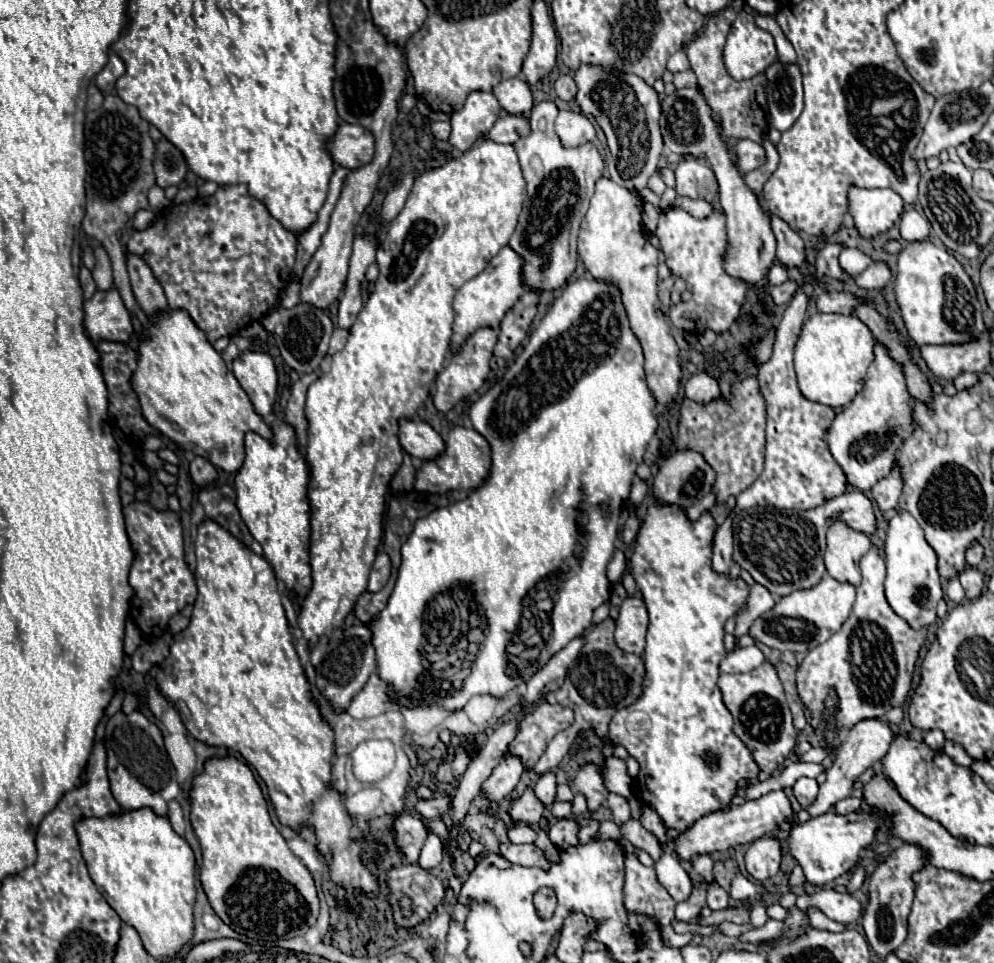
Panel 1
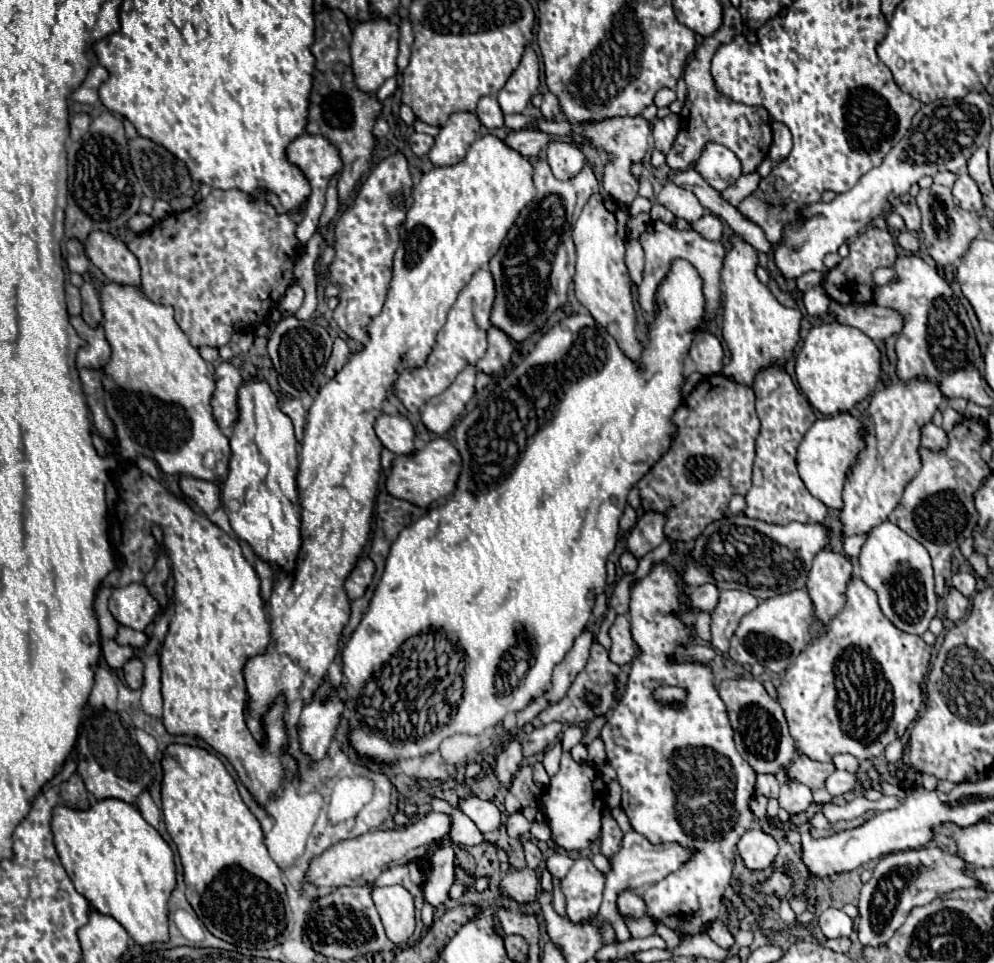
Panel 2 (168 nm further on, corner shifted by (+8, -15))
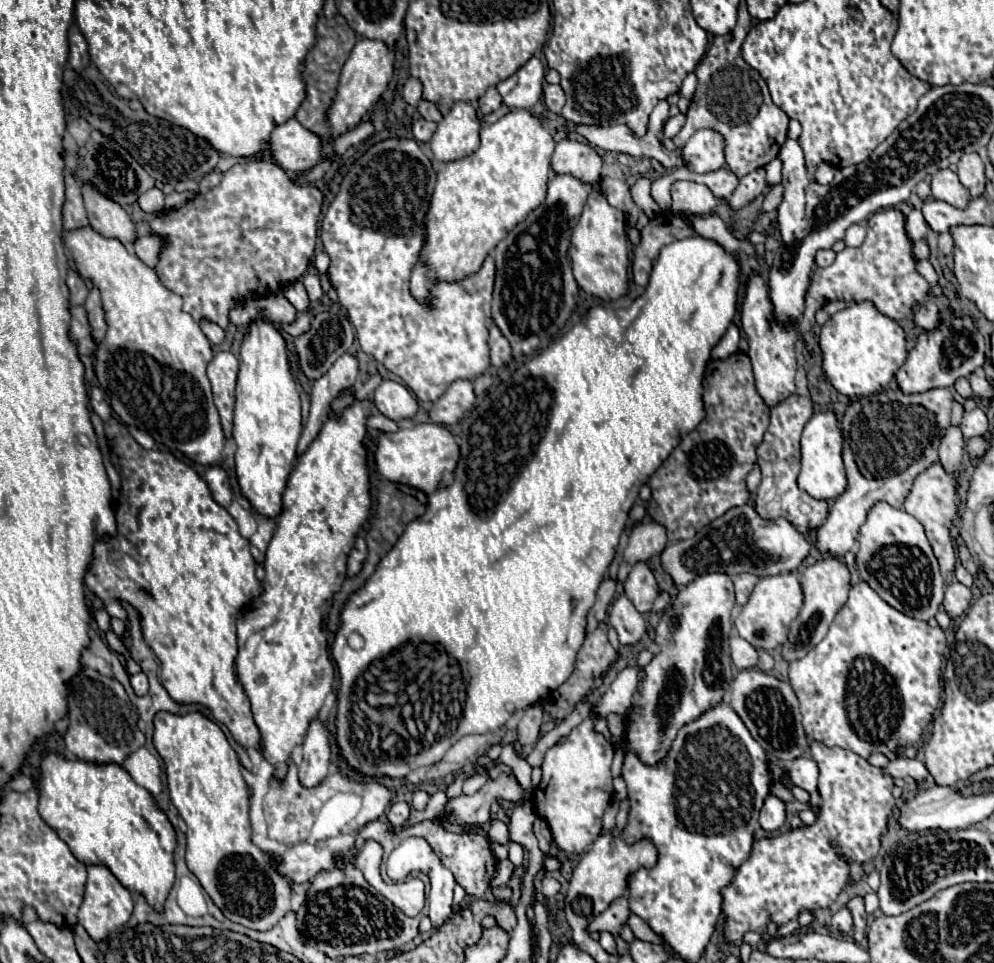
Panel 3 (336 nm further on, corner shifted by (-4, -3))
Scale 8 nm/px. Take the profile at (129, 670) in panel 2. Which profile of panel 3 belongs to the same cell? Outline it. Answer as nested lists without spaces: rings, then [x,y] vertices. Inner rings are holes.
[[[138,673],[138,675],[132,675],[130,677],[130,683],[132,683],[132,689],[136,695],[146,695],[148,693],[148,679],[144,673]]]

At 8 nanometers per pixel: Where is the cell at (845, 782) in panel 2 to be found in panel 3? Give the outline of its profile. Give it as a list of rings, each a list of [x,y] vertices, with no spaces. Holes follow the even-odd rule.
[[[898,757],[894,761],[888,763],[888,767],[884,767],[884,771],[892,777],[912,777],[916,781],[926,779],[930,773],[926,769],[926,765],[918,759],[908,759],[908,757]]]

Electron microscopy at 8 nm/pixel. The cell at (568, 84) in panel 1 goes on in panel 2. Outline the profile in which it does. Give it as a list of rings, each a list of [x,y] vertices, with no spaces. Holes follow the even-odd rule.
[[[544,93],[544,99],[542,99],[542,113],[546,119],[558,119],[560,117],[560,103],[556,99],[554,93]]]

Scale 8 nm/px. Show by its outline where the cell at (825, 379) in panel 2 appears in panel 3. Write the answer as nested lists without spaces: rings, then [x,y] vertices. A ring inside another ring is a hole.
[[[860,301],[834,313],[822,327],[820,349],[824,353],[824,373],[834,389],[844,395],[872,395],[886,389],[908,355],[904,329],[882,315],[872,301]]]

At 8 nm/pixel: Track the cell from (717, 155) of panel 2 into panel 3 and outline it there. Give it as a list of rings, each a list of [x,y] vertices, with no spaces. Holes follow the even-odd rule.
[[[700,129],[690,137],[690,141],[682,147],[682,161],[686,169],[694,173],[716,171],[716,167],[724,167],[724,139],[716,135],[716,131]]]

